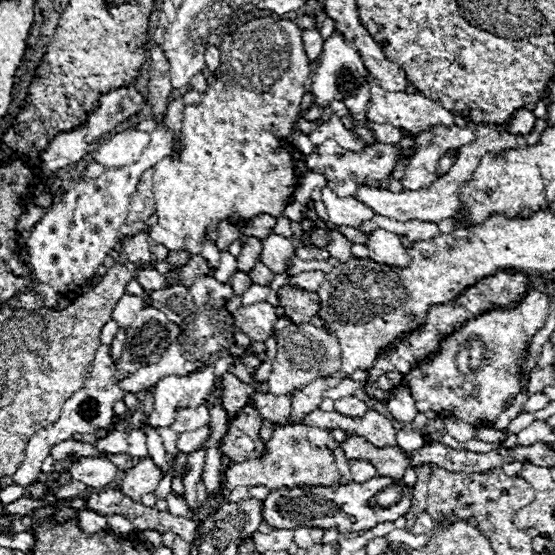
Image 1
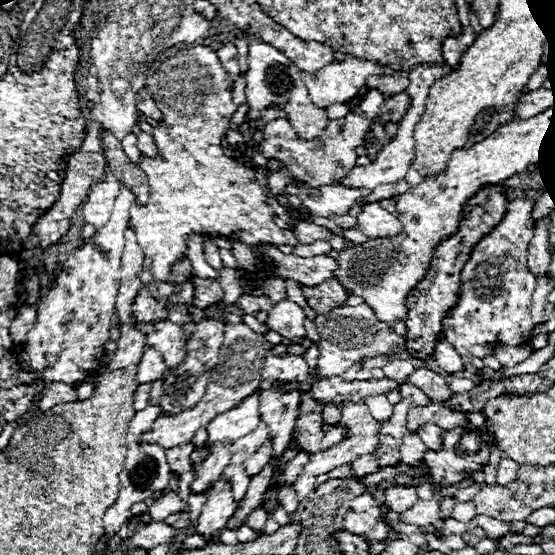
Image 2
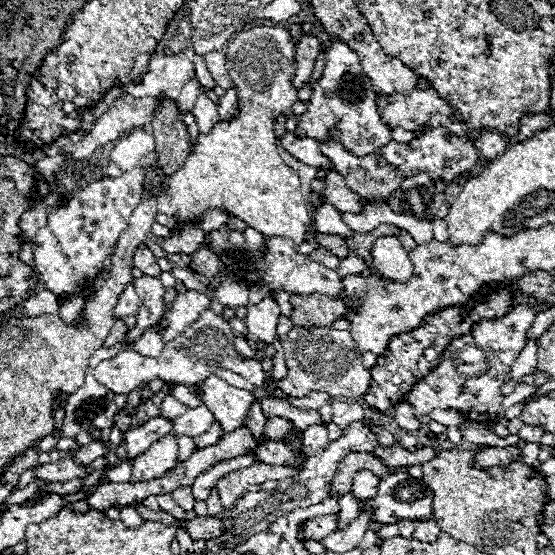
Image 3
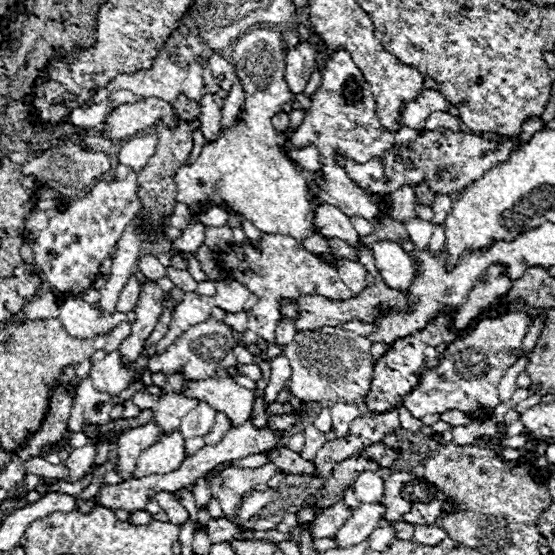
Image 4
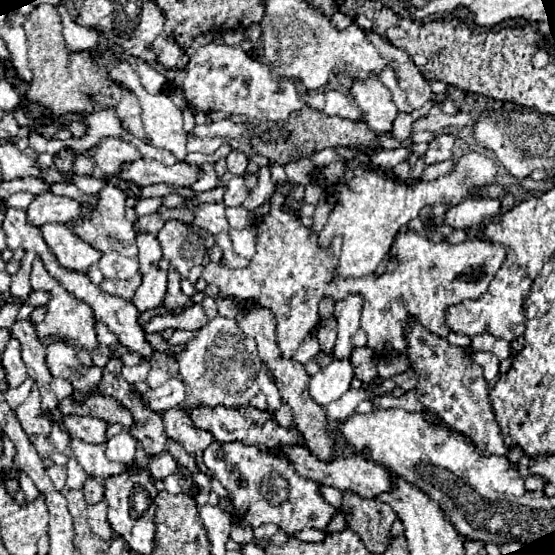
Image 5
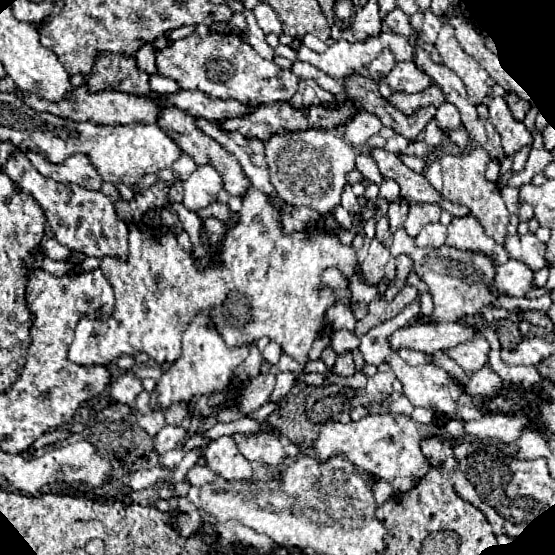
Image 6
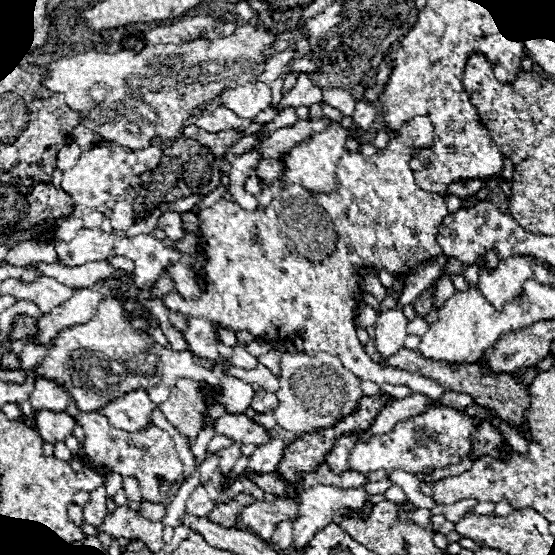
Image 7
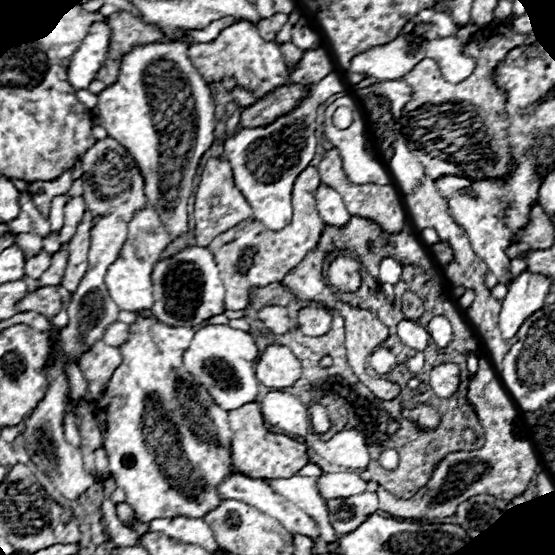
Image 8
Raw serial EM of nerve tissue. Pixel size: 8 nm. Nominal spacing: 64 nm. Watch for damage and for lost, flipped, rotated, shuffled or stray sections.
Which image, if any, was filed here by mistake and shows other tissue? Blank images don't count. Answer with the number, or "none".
8

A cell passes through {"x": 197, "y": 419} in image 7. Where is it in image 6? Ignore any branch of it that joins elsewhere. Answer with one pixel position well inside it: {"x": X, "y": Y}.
{"x": 419, "y": 214}

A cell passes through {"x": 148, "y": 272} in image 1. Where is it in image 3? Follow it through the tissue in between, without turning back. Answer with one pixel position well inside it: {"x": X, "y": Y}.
{"x": 152, "y": 293}

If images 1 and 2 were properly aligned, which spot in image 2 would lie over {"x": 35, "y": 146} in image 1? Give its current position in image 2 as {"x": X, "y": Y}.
{"x": 17, "y": 235}

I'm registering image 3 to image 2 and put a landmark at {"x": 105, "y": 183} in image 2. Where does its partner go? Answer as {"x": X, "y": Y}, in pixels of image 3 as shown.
{"x": 139, "y": 132}

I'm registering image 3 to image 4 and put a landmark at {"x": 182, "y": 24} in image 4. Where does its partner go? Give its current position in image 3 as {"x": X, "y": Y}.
{"x": 182, "y": 24}

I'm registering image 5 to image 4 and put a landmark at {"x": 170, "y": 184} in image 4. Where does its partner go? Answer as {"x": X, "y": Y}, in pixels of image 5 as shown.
{"x": 320, "y": 142}

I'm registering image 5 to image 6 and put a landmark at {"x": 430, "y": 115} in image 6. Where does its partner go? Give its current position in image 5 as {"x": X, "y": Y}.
{"x": 85, "y": 390}

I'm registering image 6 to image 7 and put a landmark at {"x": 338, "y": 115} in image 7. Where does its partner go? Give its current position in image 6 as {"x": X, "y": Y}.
{"x": 155, "y": 398}

